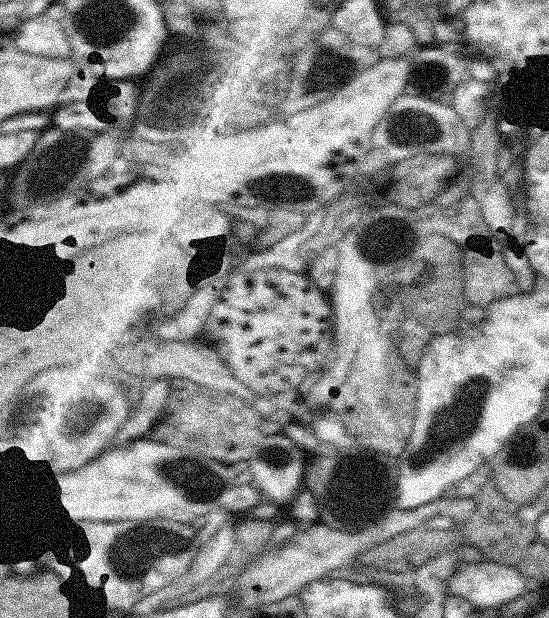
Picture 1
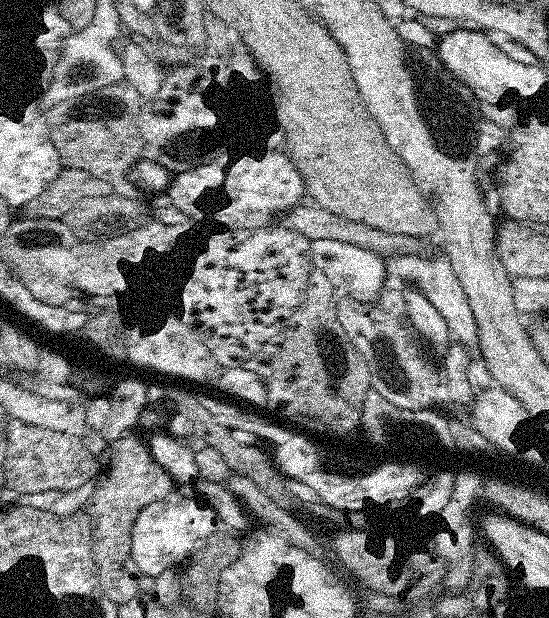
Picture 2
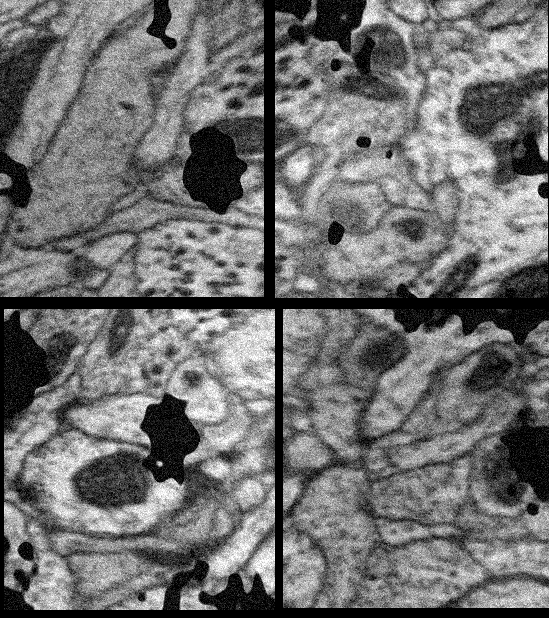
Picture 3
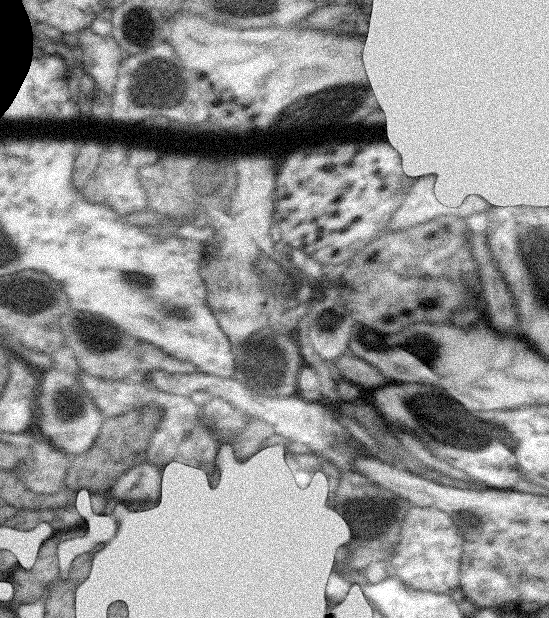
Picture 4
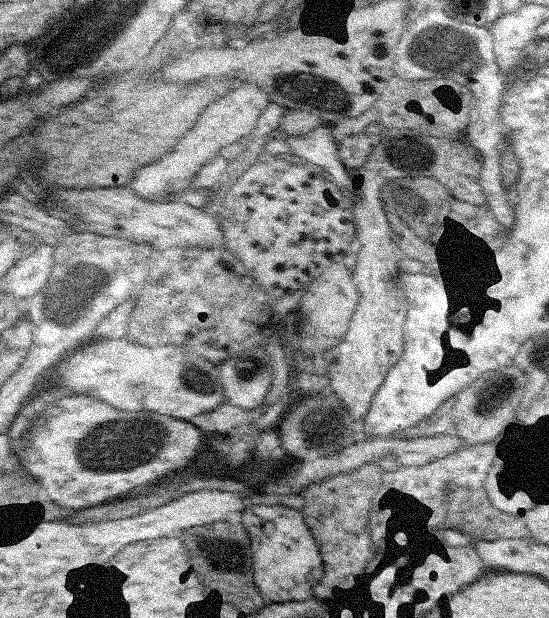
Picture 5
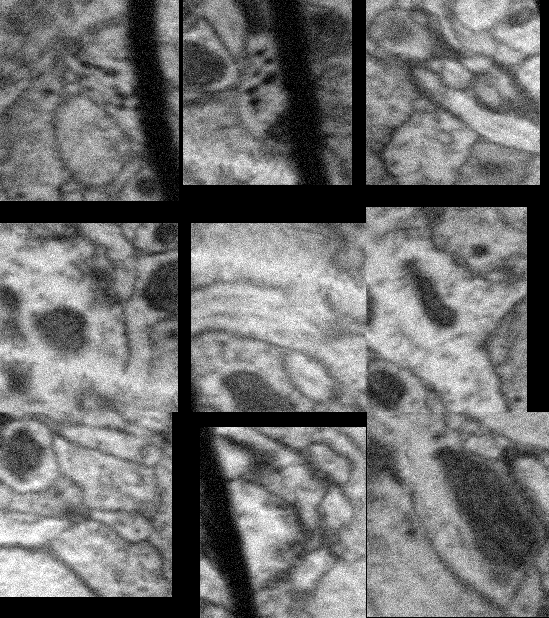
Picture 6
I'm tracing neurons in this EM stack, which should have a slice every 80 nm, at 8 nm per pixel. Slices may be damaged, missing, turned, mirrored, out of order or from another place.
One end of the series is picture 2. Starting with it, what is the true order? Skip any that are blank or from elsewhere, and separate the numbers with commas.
2, 3, 6, 5, 4, 1

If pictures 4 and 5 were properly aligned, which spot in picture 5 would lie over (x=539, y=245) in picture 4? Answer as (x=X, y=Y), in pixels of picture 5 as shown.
(x=81, y=279)

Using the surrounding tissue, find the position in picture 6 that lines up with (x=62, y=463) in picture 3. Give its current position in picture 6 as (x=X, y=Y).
(x=243, y=514)

